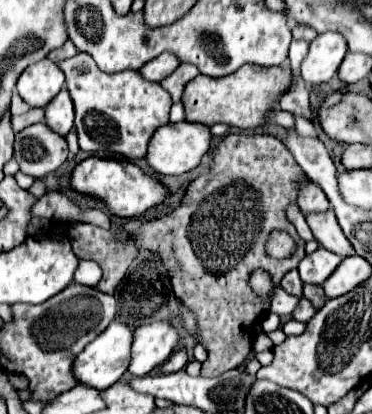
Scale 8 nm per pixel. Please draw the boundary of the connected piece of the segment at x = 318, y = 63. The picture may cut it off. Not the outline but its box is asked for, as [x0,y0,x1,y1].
[301,31,347,85]

